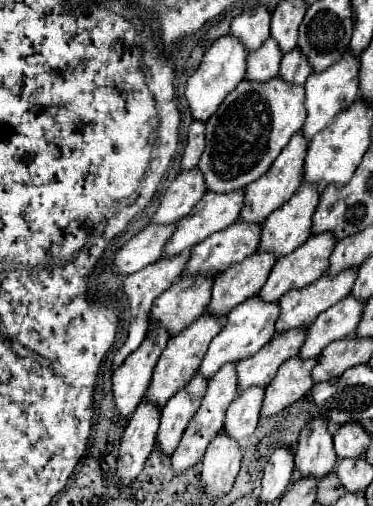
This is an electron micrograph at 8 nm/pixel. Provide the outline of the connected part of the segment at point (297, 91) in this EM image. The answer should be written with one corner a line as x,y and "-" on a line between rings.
280,76
270,82
242,80
206,122
206,150
198,162
208,190
232,192
260,178
306,120
304,86
288,84

